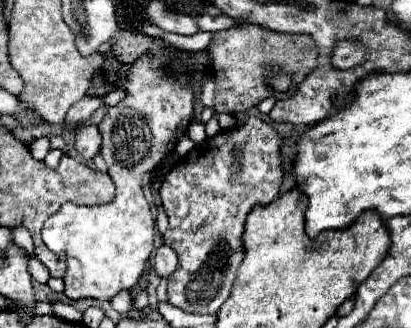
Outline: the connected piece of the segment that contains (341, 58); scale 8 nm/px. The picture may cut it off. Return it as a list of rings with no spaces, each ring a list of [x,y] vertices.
[[[342,39],[342,41],[336,41],[330,59],[336,69],[352,69],[358,63],[362,63],[364,53],[366,53],[366,47],[360,41]]]

